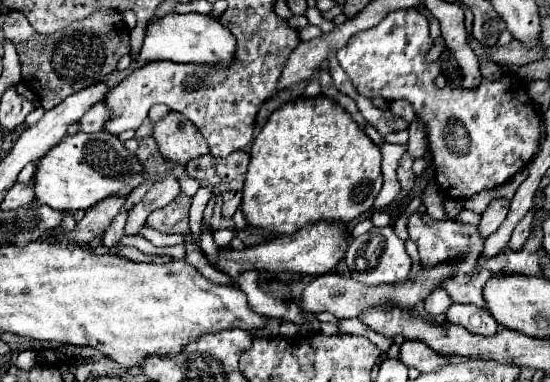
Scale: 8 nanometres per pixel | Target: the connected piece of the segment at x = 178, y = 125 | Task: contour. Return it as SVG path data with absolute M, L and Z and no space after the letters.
M170 111L154 125L154 139L158 141L162 157L178 163L188 163L190 159L210 153L200 131L176 111Z

